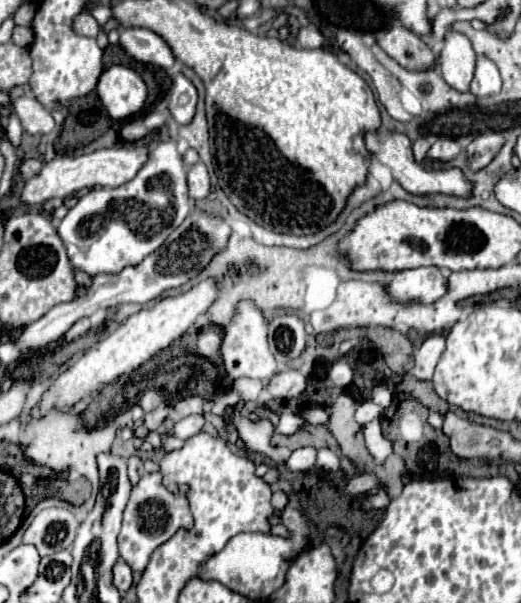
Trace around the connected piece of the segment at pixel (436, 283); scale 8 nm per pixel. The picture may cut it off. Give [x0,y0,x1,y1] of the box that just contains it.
[387,267,447,303]

